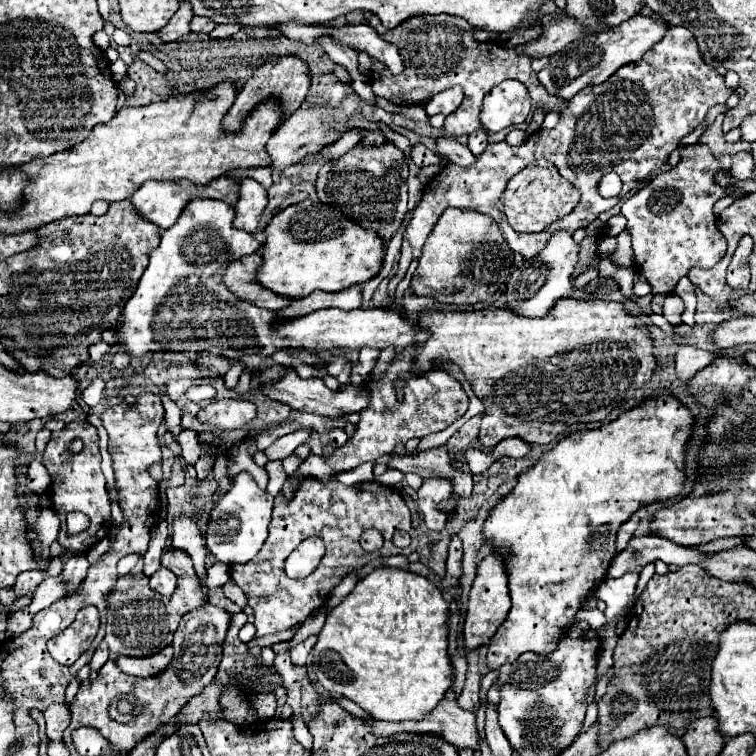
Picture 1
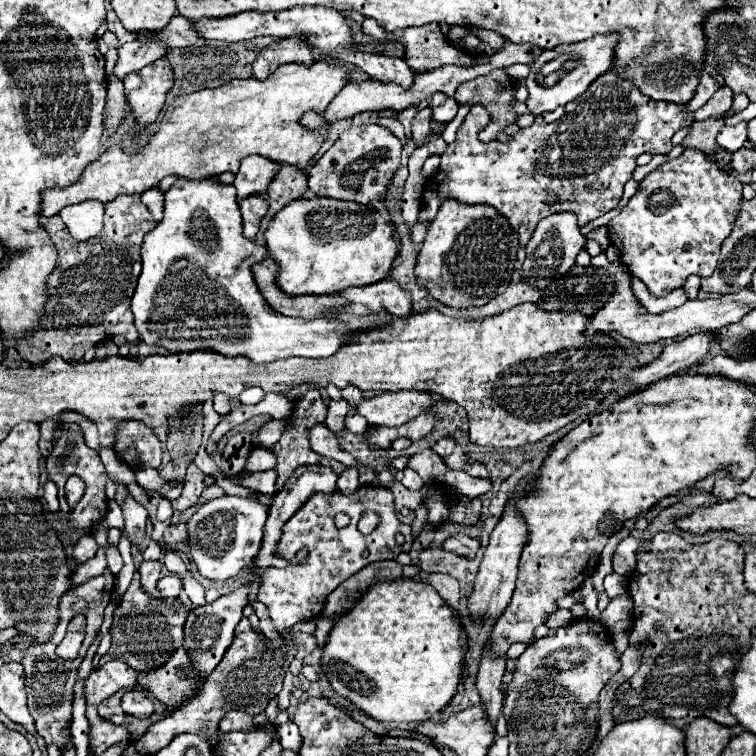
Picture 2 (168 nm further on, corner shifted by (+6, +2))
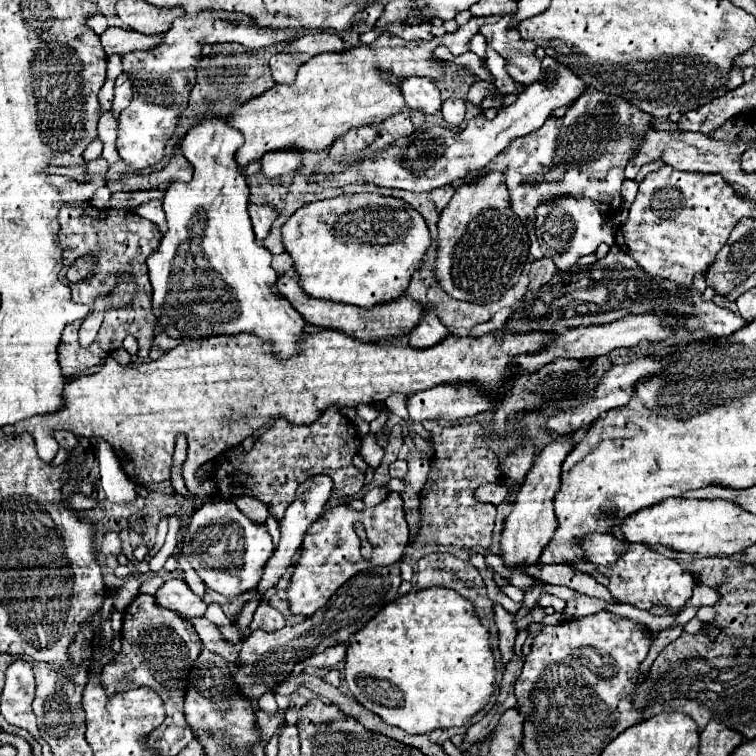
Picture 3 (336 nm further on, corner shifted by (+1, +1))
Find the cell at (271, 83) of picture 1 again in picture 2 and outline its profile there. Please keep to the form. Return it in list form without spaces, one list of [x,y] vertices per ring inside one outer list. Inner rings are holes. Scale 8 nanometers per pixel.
[[[286,38],[286,40],[278,40],[270,46],[266,46],[258,58],[252,64],[252,74],[254,76],[268,76],[272,74],[278,66],[282,64],[304,64],[304,66],[312,66],[312,50],[310,46],[300,40],[300,38]]]

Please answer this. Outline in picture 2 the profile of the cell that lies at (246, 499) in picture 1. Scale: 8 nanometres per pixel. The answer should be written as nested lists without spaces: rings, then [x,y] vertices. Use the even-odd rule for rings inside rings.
[[[258,492],[248,498],[220,496],[196,510],[188,520],[190,554],[202,576],[212,580],[226,580],[236,576],[242,568],[250,566],[262,542],[262,528],[268,516],[266,504],[258,500]]]

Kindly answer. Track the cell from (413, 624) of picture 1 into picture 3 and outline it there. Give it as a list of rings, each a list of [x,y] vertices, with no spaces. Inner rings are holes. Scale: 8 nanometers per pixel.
[[[429,587],[411,591],[385,605],[361,633],[351,637],[345,659],[345,683],[363,707],[411,735],[463,727],[495,693],[495,657],[489,643],[489,629],[475,615],[475,605],[453,589]]]

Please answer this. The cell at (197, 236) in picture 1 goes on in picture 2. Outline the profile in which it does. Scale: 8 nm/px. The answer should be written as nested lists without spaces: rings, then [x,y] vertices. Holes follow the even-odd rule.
[[[218,178],[178,180],[166,192],[164,220],[144,236],[142,244],[142,274],[132,296],[130,310],[140,342],[162,346],[168,352],[186,350],[214,350],[222,356],[246,356],[252,362],[274,362],[290,356],[324,358],[354,338],[354,332],[336,318],[288,318],[274,312],[258,292],[250,266],[266,256],[266,248],[252,244],[242,236],[242,216],[236,202],[234,186],[224,186]],[[248,258],[248,266],[242,262]]]

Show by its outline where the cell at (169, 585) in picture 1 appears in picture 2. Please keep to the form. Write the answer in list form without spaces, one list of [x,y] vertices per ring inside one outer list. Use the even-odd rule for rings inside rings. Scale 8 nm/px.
[[[164,574],[164,576],[160,576],[156,586],[164,598],[178,598],[180,588],[182,588],[182,580],[178,574]]]

